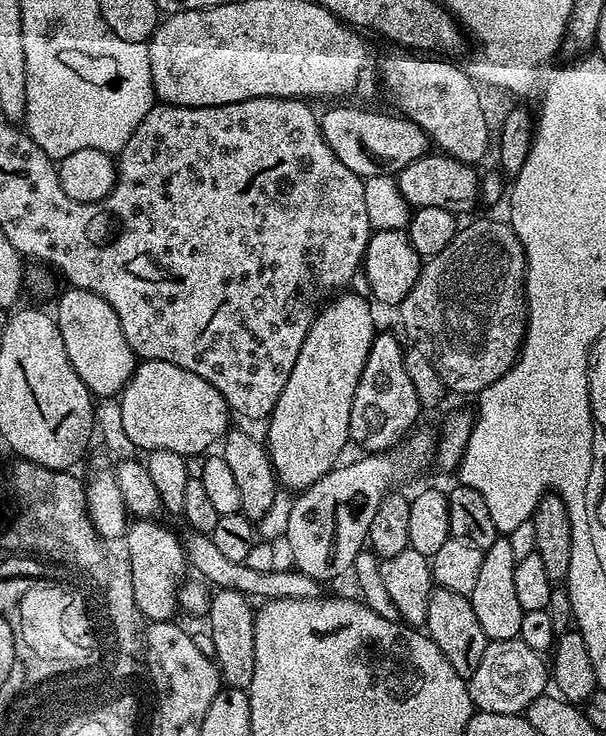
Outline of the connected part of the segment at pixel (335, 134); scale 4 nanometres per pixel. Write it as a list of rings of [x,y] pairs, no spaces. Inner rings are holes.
[[[336,106],[325,107],[328,109],[324,113],[321,111],[318,116],[322,138],[326,138],[326,146],[334,150],[338,162],[342,162],[342,166],[346,166],[349,170],[354,170],[354,174],[358,174],[361,178],[398,174],[403,168],[410,166],[410,162],[422,158],[429,151],[430,141],[427,134],[413,120],[405,120],[399,114],[387,116],[384,112],[367,112],[364,108],[332,107]]]

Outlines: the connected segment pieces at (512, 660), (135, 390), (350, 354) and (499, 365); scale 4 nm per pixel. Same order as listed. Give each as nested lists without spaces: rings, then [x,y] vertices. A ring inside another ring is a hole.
[[[519,638],[494,640],[486,646],[478,670],[467,681],[468,693],[479,711],[515,716],[528,709],[534,698],[545,695],[544,687],[550,684],[550,668],[541,653],[530,650]]]
[[[140,360],[132,377],[119,393],[122,427],[130,442],[145,453],[154,450],[174,450],[179,456],[199,456],[207,453],[212,443],[229,431],[227,402],[198,374],[174,366],[174,362]]]
[[[351,290],[341,291],[317,312],[306,334],[306,342],[302,342],[302,350],[298,350],[298,362],[294,362],[294,370],[290,370],[290,378],[286,378],[286,386],[282,394],[278,394],[278,402],[266,420],[268,457],[272,459],[272,469],[276,471],[277,481],[283,487],[284,484],[295,490],[310,487],[331,468],[337,467],[344,447],[349,447],[350,406],[354,406],[354,390],[358,390],[358,378],[362,378],[372,340],[378,335],[378,327],[372,321],[371,307],[373,305],[363,295],[357,295]]]
[[[476,220],[473,224],[466,225],[465,228],[463,225],[450,242],[450,246],[446,246],[446,250],[442,250],[442,254],[427,257],[426,263],[421,267],[418,282],[414,282],[410,294],[406,294],[404,301],[398,305],[398,312],[400,312],[401,322],[404,323],[405,333],[403,332],[403,335],[405,337],[408,335],[412,339],[411,343],[428,355],[434,370],[438,370],[445,389],[449,393],[479,394],[486,386],[498,382],[498,378],[502,378],[502,374],[506,374],[506,370],[510,370],[510,366],[520,355],[520,346],[524,342],[524,328],[528,324],[528,299],[524,297],[524,276],[527,272],[524,247],[520,239],[516,237],[515,227],[511,223],[503,224],[500,220]]]

